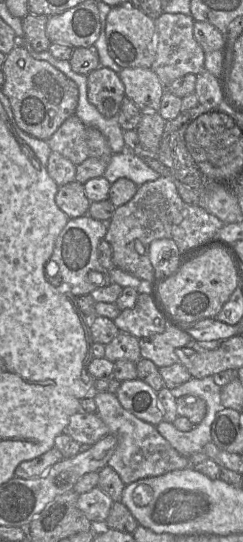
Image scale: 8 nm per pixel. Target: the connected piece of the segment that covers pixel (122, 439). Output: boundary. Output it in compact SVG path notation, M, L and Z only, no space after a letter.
M97 392L93 395L97 414L109 429L109 433L118 438L117 447L107 465L114 469L125 485L137 480L156 477L170 471L194 467L190 465L188 457L181 455L158 432L156 426L147 423L126 410L116 394Z

